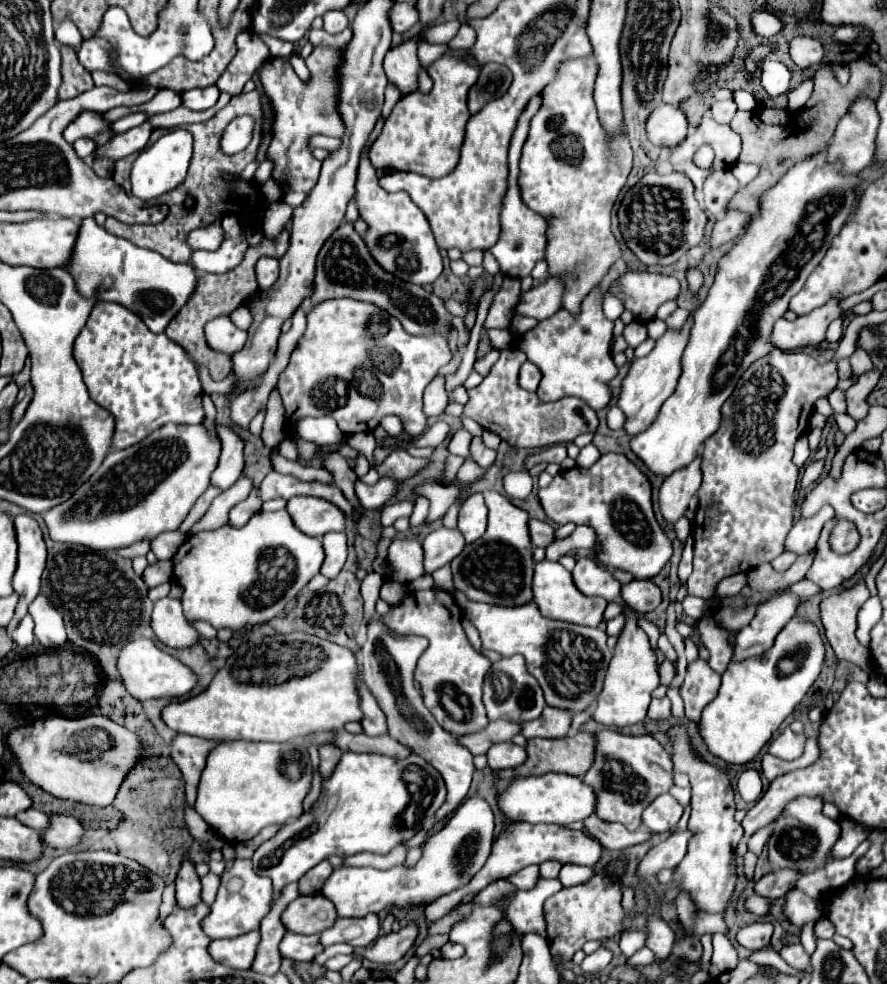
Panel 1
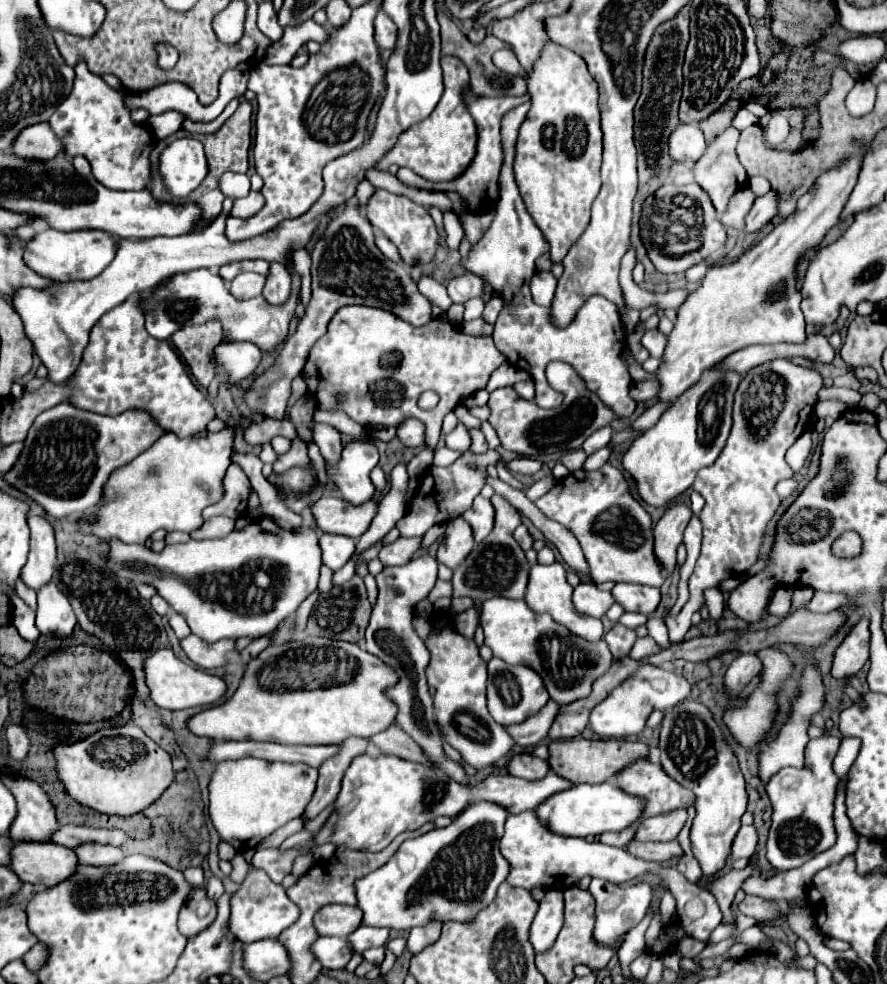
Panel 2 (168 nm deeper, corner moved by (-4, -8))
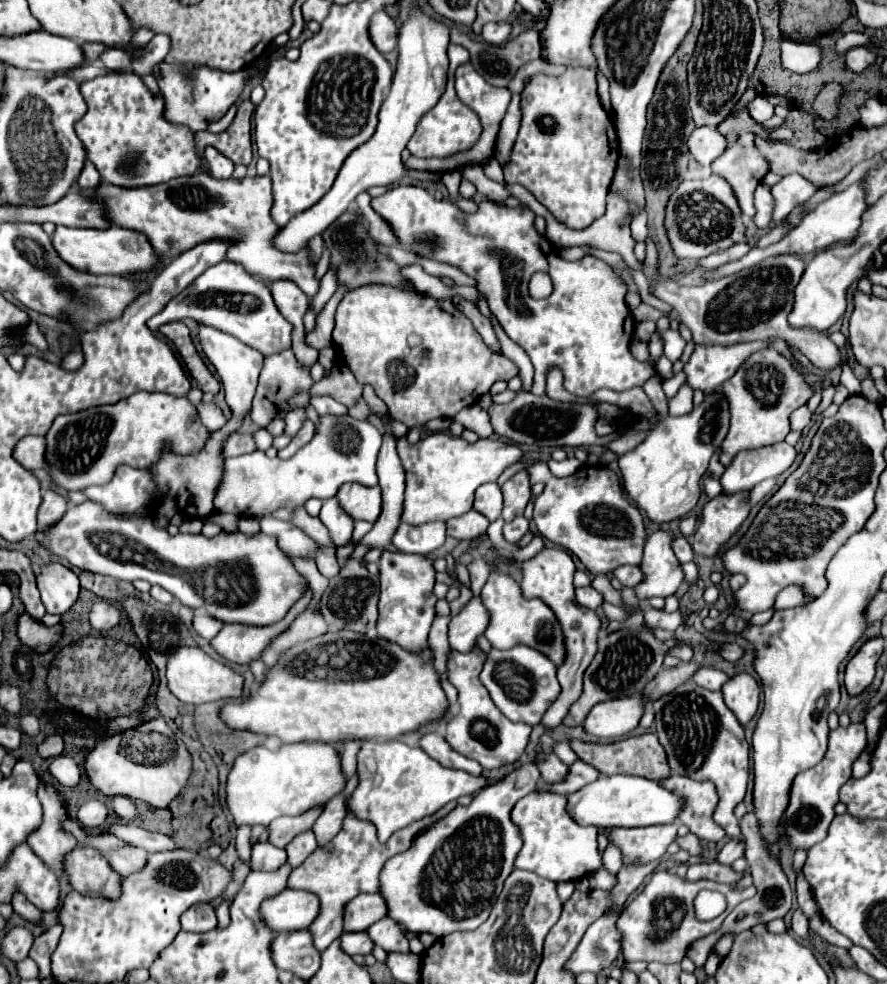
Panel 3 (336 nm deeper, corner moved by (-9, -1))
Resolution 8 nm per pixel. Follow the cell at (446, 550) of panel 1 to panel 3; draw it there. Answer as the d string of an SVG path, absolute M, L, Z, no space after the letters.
M476 510L450 518L446 524L448 524L448 536L452 536L456 540L474 540L488 528L488 520L484 516L480 516L480 512L476 512Z

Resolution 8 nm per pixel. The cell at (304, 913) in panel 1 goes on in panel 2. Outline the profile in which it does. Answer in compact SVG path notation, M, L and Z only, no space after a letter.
M325 905L315 915L315 929L321 937L347 937L361 925L363 913L353 905Z

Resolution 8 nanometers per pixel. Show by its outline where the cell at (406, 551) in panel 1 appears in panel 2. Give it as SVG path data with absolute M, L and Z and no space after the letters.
M417 555L411 559L407 565L401 567L383 567L383 571L377 575L377 587L379 595L373 605L371 621L367 627L367 651L377 655L381 661L389 663L395 667L399 673L399 683L391 689L387 689L387 697L397 703L399 713L397 713L397 723L403 727L403 731L419 743L419 747L427 753L427 757L451 779L459 783L467 783L467 775L461 767L461 763L451 761L441 747L441 733L435 723L433 715L433 699L429 695L427 687L427 677L425 677L425 667L429 663L429 651L425 643L419 639L413 627L413 613L415 605L429 595L437 581L437 561L429 555Z

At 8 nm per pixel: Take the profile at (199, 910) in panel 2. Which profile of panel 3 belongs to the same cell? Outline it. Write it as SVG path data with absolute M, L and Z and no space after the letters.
M202 902L202 904L196 904L194 908L188 908L180 918L180 924L184 932L208 932L216 928L218 920L216 920L214 906L208 902Z

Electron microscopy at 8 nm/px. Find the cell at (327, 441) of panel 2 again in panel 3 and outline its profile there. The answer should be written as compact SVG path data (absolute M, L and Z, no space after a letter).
M316 396L310 400L310 404L314 406L314 410L318 412L318 416L326 416L326 414L334 414L334 416L344 416L348 414L348 408L340 402L336 402L330 396Z

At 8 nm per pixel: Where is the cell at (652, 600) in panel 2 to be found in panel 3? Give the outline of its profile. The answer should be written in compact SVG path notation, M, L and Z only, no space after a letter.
M620 566L616 568L614 576L620 580L622 586L628 586L628 588L636 588L644 580L644 574L638 566Z

